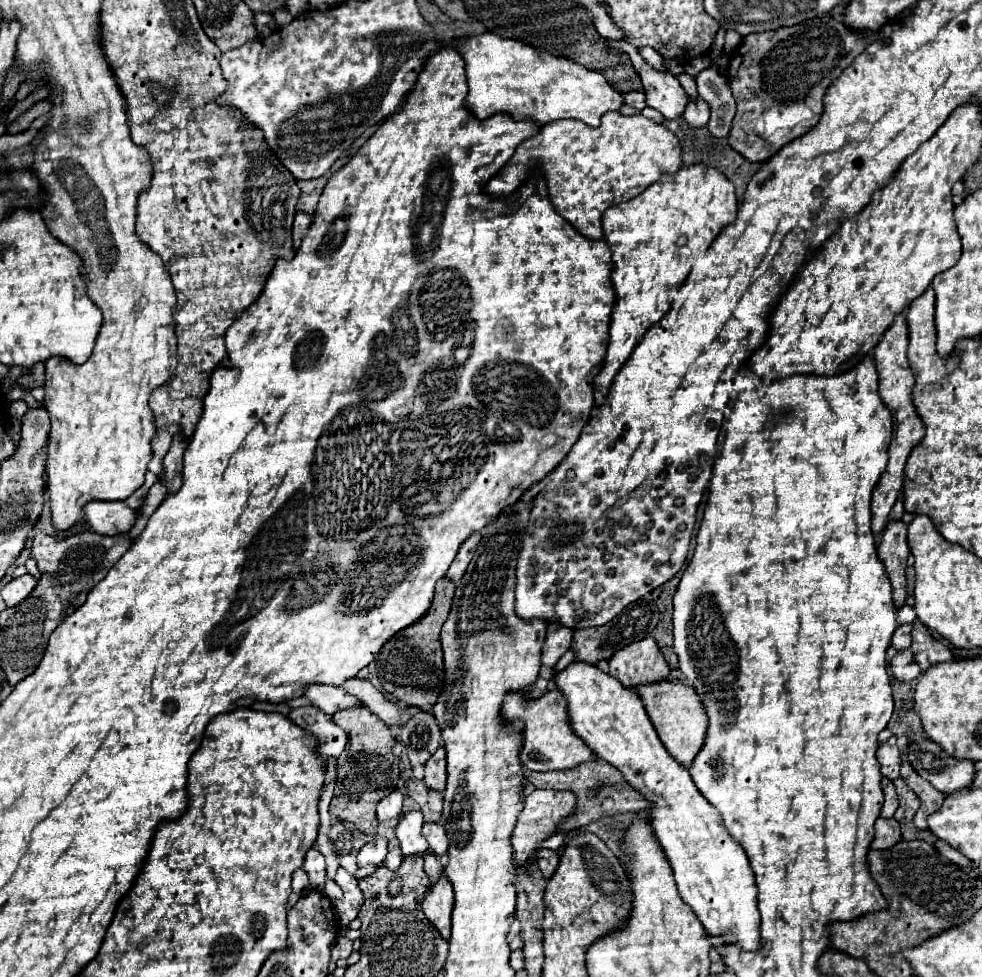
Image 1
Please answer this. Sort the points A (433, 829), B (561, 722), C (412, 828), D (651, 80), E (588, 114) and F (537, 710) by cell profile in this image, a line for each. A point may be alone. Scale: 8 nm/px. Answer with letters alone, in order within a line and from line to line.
A
B F
C
D
E

